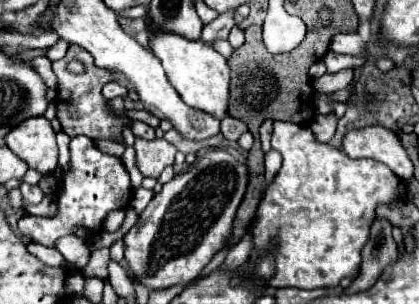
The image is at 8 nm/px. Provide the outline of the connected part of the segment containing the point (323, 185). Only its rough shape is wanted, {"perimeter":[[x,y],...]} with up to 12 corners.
{"perimeter":[[298,124],[250,228],[274,288],[356,274],[400,178]]}

